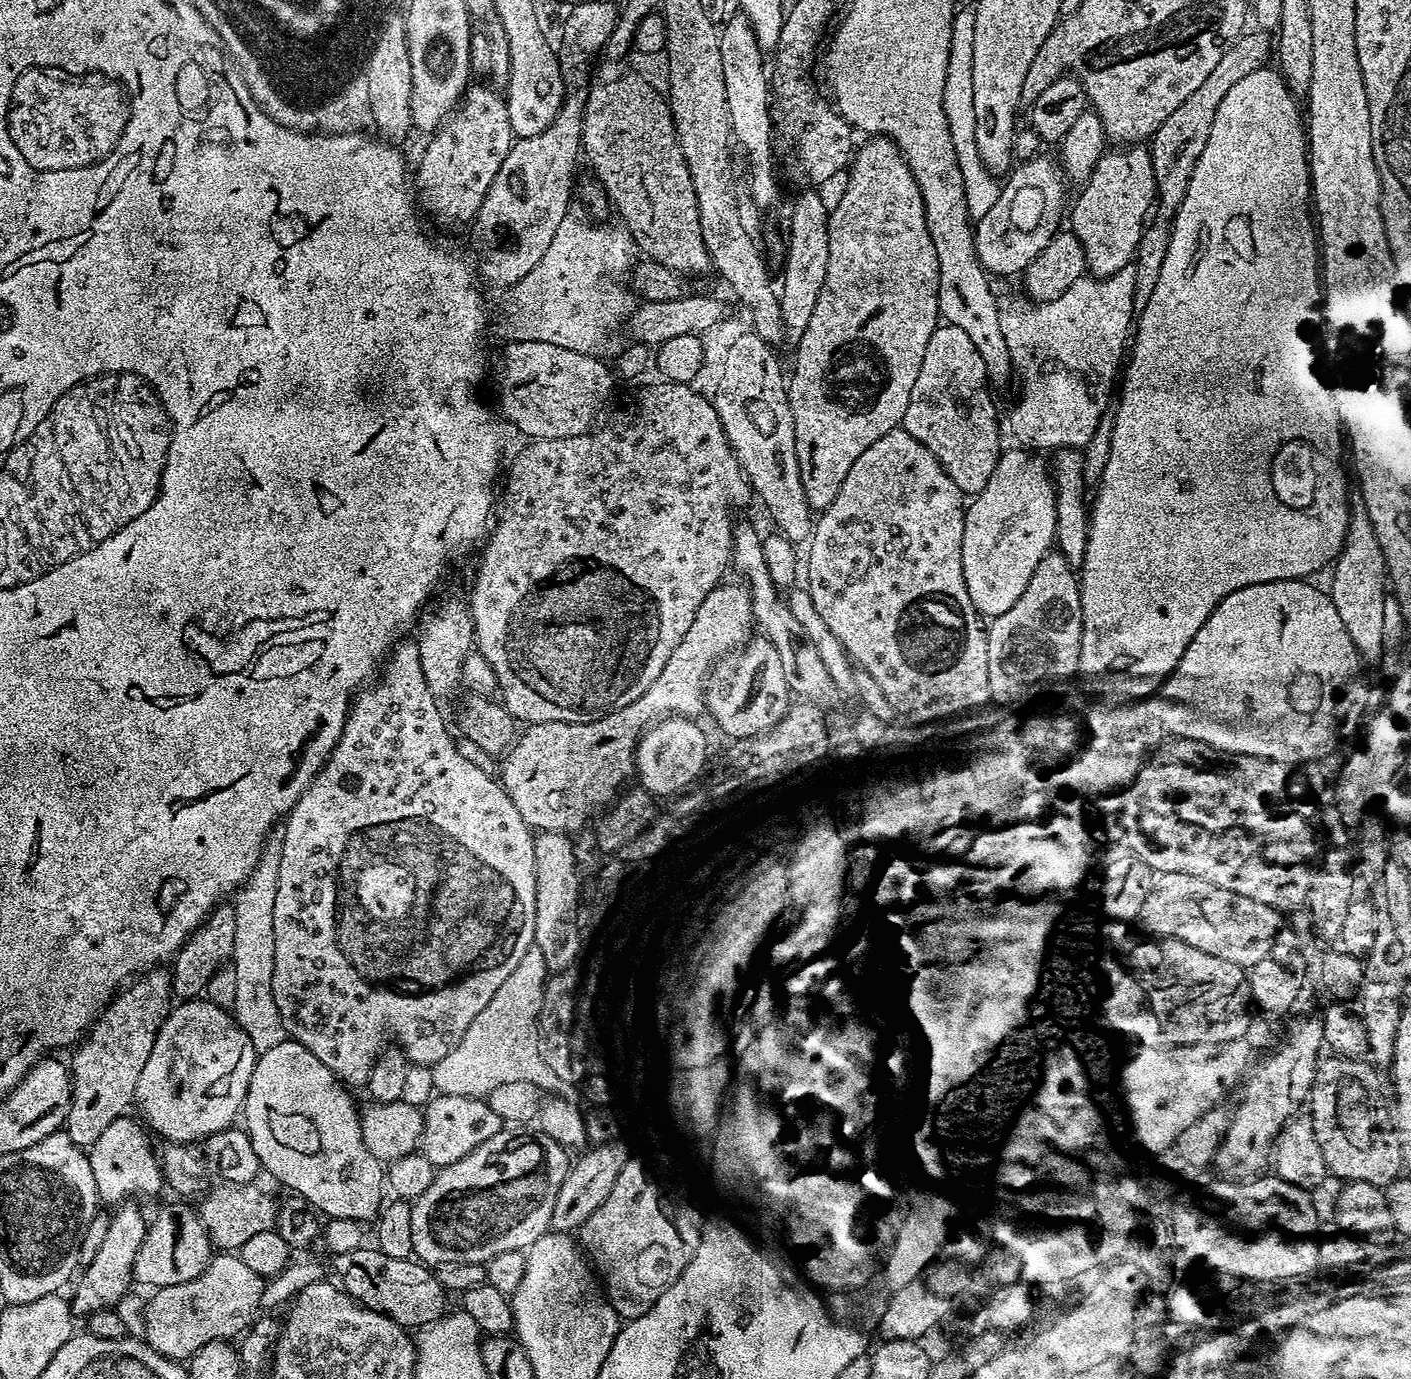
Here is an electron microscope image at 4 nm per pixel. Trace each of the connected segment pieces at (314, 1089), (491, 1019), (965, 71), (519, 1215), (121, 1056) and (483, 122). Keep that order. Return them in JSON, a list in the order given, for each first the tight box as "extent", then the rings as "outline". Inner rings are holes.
[{"extent":[242,1038,386,1222],"outline":[[[287,1038],[278,1043],[276,1046],[271,1046],[265,1052],[259,1053],[256,1057],[256,1065],[252,1071],[252,1077],[248,1083],[248,1093],[244,1099],[242,1109],[243,1127],[248,1133],[250,1142],[254,1146],[254,1154],[258,1154],[260,1159],[260,1167],[265,1173],[269,1172],[274,1179],[280,1184],[285,1184],[288,1187],[289,1193],[306,1198],[308,1203],[316,1209],[317,1213],[323,1214],[325,1217],[333,1220],[354,1220],[357,1222],[369,1222],[377,1219],[378,1213],[382,1207],[382,1199],[380,1200],[380,1191],[385,1191],[386,1188],[386,1172],[382,1167],[381,1161],[374,1158],[374,1154],[370,1154],[370,1150],[366,1150],[366,1142],[362,1142],[360,1137],[360,1120],[358,1110],[352,1106],[351,1100],[348,1098],[349,1089],[345,1087],[335,1074],[332,1073],[326,1066],[322,1066],[322,1062],[318,1062],[318,1058],[314,1058],[314,1054],[310,1054],[310,1050],[306,1050],[306,1046],[302,1046],[298,1041]]]},{"extent":[431,946,562,1098],"outline":[[[528,946],[524,953],[507,969],[504,981],[498,986],[496,993],[486,1002],[484,1008],[475,1013],[473,1021],[460,1034],[460,1039],[453,1044],[446,1058],[431,1065],[432,1087],[441,1096],[474,1096],[482,1098],[494,1086],[502,1086],[502,1082],[530,1082],[535,1088],[555,1093],[562,1081],[556,1077],[554,1070],[542,1062],[540,1053],[540,1037],[538,1021],[544,985],[546,983],[546,965],[544,956],[534,946]]]},{"extent":[942,9,1002,214],"outline":[[[960,9],[953,13],[950,58],[946,62],[946,86],[942,86],[942,110],[946,110],[946,118],[950,126],[950,138],[954,138],[956,161],[962,170],[964,197],[969,213],[983,214],[992,209],[998,202],[1002,180],[997,173],[984,165],[982,154],[978,152],[978,137],[976,136],[974,119],[974,37],[975,11]]]},{"extent":[410,1128,570,1266],"outline":[[[502,1128],[498,1134],[494,1134],[490,1138],[486,1138],[477,1148],[470,1150],[468,1154],[462,1158],[458,1158],[453,1164],[447,1164],[445,1168],[439,1169],[434,1178],[434,1182],[430,1182],[430,1186],[426,1186],[426,1190],[417,1200],[411,1201],[412,1213],[410,1214],[410,1238],[412,1239],[412,1256],[419,1260],[425,1266],[439,1266],[441,1264],[483,1264],[495,1258],[498,1254],[505,1254],[507,1251],[524,1252],[533,1244],[538,1242],[538,1238],[542,1238],[545,1232],[549,1231],[552,1220],[552,1210],[554,1208],[554,1198],[558,1194],[558,1186],[566,1178],[570,1167],[569,1153],[553,1140],[541,1139],[541,1144],[535,1144],[534,1141],[520,1134],[518,1130],[510,1128]]]},{"extent":[66,966,173,1150],"outline":[[[157,966],[133,979],[130,986],[113,996],[112,1001],[104,1007],[104,1011],[96,1017],[86,1035],[75,1045],[70,1071],[72,1074],[72,1101],[68,1107],[66,1131],[70,1142],[85,1150],[91,1149],[94,1142],[98,1142],[102,1130],[110,1126],[118,1117],[125,1115],[133,1107],[138,1086],[138,1074],[142,1074],[142,1066],[146,1066],[146,1058],[150,1058],[150,1050],[154,1046],[154,1038],[168,1016],[170,1003],[173,999],[172,977],[169,969]]]},{"extent":[414,82,514,225],"outline":[[[472,82],[464,89],[458,107],[439,128],[435,129],[436,140],[425,146],[424,153],[420,156],[420,165],[414,168],[414,188],[418,193],[419,207],[425,213],[428,211],[440,224],[467,225],[471,221],[480,208],[490,182],[494,180],[494,174],[498,174],[498,166],[502,166],[502,158],[506,158],[514,143],[505,97],[500,92],[496,93],[491,83],[480,83],[484,84]]]}]

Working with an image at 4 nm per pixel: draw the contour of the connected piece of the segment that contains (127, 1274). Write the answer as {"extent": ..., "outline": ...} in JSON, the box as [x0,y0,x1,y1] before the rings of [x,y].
{"extent":[70,1202,147,1316],"outline":[[[132,1202],[123,1203],[110,1217],[108,1231],[94,1261],[83,1269],[83,1274],[74,1296],[70,1298],[73,1313],[89,1316],[99,1309],[112,1308],[129,1293],[134,1278],[138,1250],[145,1240],[147,1221]]]}

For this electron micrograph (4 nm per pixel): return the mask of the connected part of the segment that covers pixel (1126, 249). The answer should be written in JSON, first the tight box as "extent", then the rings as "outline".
{"extent":[1070,146,1157,276],"outline":[[[1116,146],[1105,151],[1081,188],[1080,197],[1070,204],[1070,231],[1082,242],[1087,271],[1093,276],[1109,276],[1133,263],[1144,225],[1153,211],[1157,195],[1151,151],[1144,146]]]}

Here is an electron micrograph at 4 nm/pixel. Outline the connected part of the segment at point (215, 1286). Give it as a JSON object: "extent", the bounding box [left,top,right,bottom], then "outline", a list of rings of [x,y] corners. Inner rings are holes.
{"extent":[143,1255,266,1361],"outline":[[[213,1255],[211,1262],[202,1270],[202,1274],[198,1274],[196,1278],[190,1278],[190,1282],[155,1289],[151,1293],[152,1297],[147,1297],[144,1305],[143,1339],[147,1340],[151,1348],[158,1350],[158,1354],[168,1356],[171,1360],[187,1361],[202,1346],[206,1346],[206,1342],[231,1341],[232,1336],[239,1337],[245,1331],[243,1328],[251,1322],[252,1315],[260,1308],[260,1299],[264,1296],[264,1284],[266,1284],[265,1277],[250,1270],[250,1266],[246,1266],[246,1262],[242,1262],[239,1255]]]}

